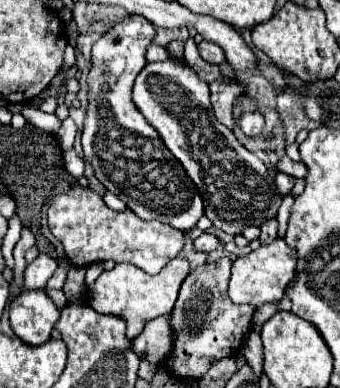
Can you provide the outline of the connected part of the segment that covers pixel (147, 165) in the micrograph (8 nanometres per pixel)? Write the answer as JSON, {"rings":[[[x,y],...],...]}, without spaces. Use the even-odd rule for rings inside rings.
{"rings":[[[128,16],[120,24],[116,24],[110,32],[106,32],[92,48],[92,70],[88,74],[88,112],[86,112],[86,122],[84,122],[84,132],[82,132],[82,148],[86,154],[86,160],[94,166],[96,178],[120,200],[126,202],[126,206],[136,212],[142,220],[160,220],[166,222],[182,232],[190,230],[196,226],[196,222],[204,216],[204,206],[202,198],[198,196],[196,186],[192,180],[186,176],[182,164],[174,160],[174,156],[166,150],[162,144],[158,132],[146,124],[146,118],[138,112],[136,104],[132,102],[132,84],[138,72],[144,68],[146,60],[146,48],[152,44],[154,38],[154,28],[152,24],[142,18],[142,16]]]}

